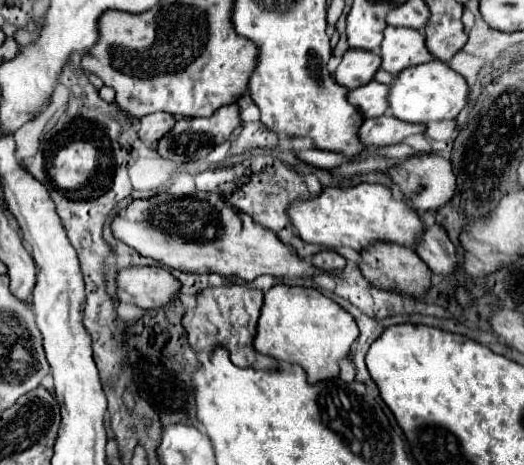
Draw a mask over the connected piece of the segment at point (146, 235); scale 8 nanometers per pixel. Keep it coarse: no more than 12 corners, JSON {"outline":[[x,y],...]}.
{"outline":[[222,196],[134,200],[112,232],[190,274],[320,274]]}

